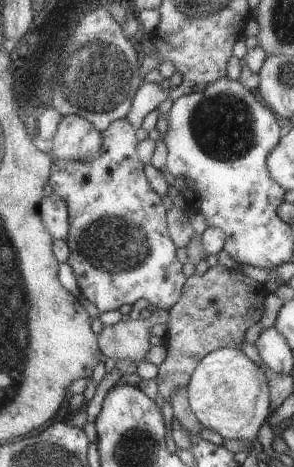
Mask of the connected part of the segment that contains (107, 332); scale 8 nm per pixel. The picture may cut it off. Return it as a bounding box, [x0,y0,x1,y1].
[98,309,167,363]

